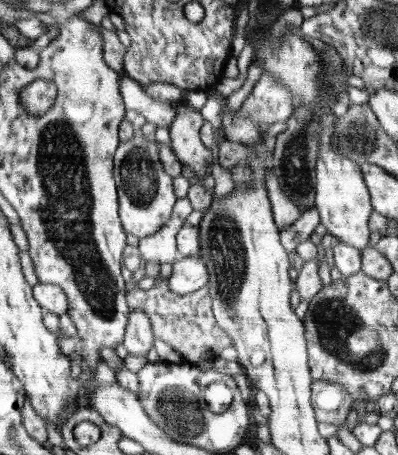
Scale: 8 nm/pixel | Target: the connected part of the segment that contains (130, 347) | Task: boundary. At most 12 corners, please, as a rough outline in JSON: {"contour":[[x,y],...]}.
{"contour":[[130,311],[124,347],[147,356],[155,340],[149,317]]}

